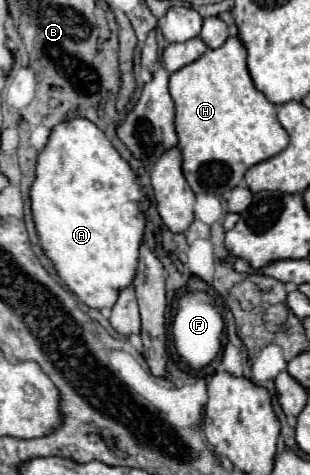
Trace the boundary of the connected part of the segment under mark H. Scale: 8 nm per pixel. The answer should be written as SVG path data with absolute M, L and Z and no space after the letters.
M228 37L228 41L218 49L208 49L204 57L196 59L192 65L178 69L170 75L170 95L176 103L176 133L178 147L182 151L182 171L194 193L208 193L214 197L224 197L224 193L238 187L244 173L260 161L274 157L288 145L288 133L276 119L276 105L272 105L252 83L246 67L246 47L238 37Z

